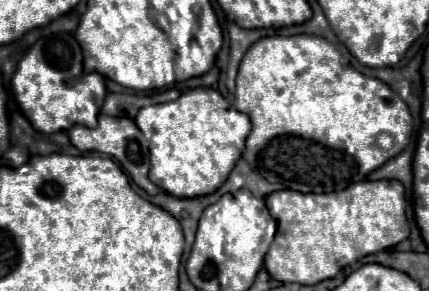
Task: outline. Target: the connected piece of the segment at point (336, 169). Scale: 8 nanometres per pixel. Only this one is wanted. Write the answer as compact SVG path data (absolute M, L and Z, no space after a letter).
M295 35L295 37L263 37L257 43L253 43L249 47L249 51L245 53L241 65L239 65L239 75L237 75L237 91L235 91L235 109L249 115L251 119L251 133L247 137L247 147L243 151L243 159L251 165L253 171L257 171L259 175L263 175L269 183L281 183L287 189L293 191L301 191L301 193L331 193L331 191L341 191L351 183L357 181L365 181L367 175L371 171L375 171L377 167L381 167L383 163L387 163L389 159L393 159L395 155L399 155L411 137L411 129L413 129L413 119L409 113L409 107L405 105L405 101L383 81L373 79L373 77L365 77L359 71L355 71L349 61L323 37L315 37L315 35Z

